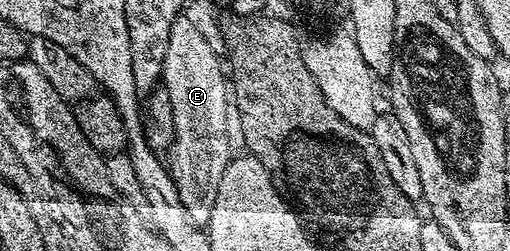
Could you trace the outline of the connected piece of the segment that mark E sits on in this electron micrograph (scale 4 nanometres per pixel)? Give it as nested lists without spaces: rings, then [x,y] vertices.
[[[176,17],[170,27],[170,43],[166,43],[164,56],[163,88],[170,95],[170,107],[174,107],[174,139],[170,150],[170,172],[178,189],[178,199],[186,209],[189,219],[199,227],[207,226],[214,211],[214,199],[218,199],[218,183],[222,183],[222,171],[226,171],[230,160],[230,142],[226,123],[226,99],[230,95],[230,81],[226,69],[220,66],[221,54],[202,39],[190,19]]]

